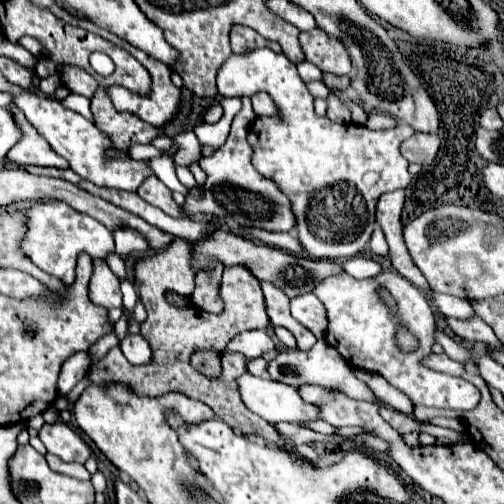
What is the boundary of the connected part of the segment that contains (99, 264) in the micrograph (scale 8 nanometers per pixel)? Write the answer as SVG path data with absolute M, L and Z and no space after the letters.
M94 260L94 274L90 278L88 296L96 306L102 306L106 310L122 306L118 276L110 270L110 266L104 260Z

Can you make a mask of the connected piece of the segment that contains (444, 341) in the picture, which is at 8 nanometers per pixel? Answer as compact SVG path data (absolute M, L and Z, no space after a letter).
M436 328L434 333L436 342L440 344L445 354L448 357L457 360L465 365L474 365L472 352L464 349L459 343L455 342L452 338L445 335L442 331Z

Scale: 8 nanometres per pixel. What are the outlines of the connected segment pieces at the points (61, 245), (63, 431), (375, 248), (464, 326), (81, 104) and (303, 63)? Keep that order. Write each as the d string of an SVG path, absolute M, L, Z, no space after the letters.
M64 202L56 204L36 204L26 210L28 216L28 234L22 242L22 250L26 252L32 262L46 270L48 274L70 282L70 276L74 280L74 268L76 268L76 258L80 252L90 254L92 258L106 258L108 252L114 250L114 240L112 234L102 226L98 220L78 214L76 210L70 210Z
M60 418L52 424L42 426L40 440L50 454L62 458L64 462L82 462L84 464L90 458L90 448Z
M376 228L374 234L372 234L372 240L370 240L370 252L376 254L376 256L382 256L382 258L386 258L386 256L390 254L388 242L386 242L386 238L384 238L384 234L382 234L380 228Z
M476 316L472 320L466 320L466 322L460 322L460 320L454 320L454 318L448 318L448 326L452 328L452 332L456 336L460 336L462 340L468 340L468 342L480 342L484 344L486 348L500 348L502 342L496 338L496 334Z
M71 93L69 96L62 99L60 103L64 107L81 113L82 116L84 116L86 119L94 122L94 117L90 108L90 100L86 97L79 94Z
M300 60L298 62L298 72L300 72L300 78L304 78L304 82L310 82L310 80L320 80L322 76L322 70L316 68L312 62L308 60Z

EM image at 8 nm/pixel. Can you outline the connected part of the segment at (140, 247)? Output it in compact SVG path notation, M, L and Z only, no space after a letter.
M118 228L114 230L114 240L116 240L116 252L126 258L128 254L144 254L150 246L146 242L146 236L142 236L134 228Z

